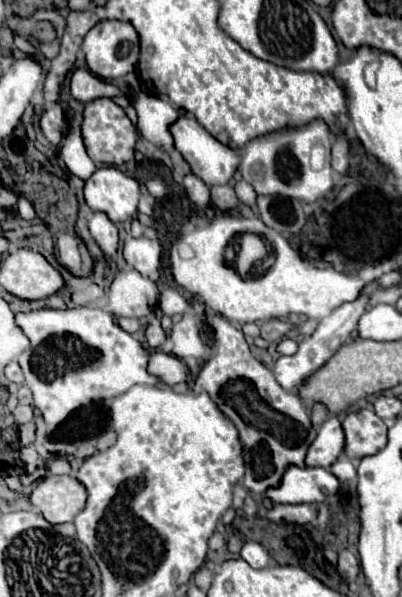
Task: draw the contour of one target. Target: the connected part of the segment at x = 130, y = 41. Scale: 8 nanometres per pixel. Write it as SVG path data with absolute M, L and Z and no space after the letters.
M101 20L95 24L87 36L83 38L83 52L85 62L91 74L95 74L101 80L121 80L125 74L135 70L135 64L139 60L139 36L137 30L123 20Z

